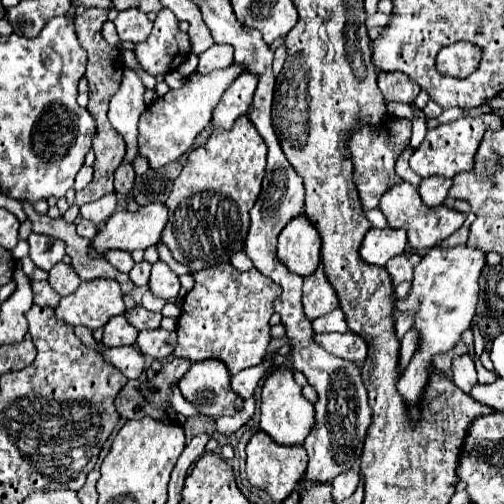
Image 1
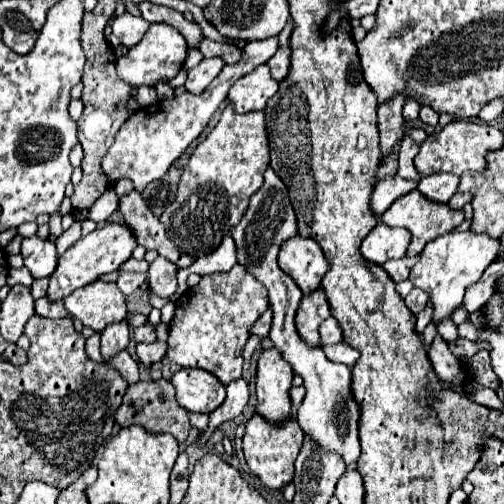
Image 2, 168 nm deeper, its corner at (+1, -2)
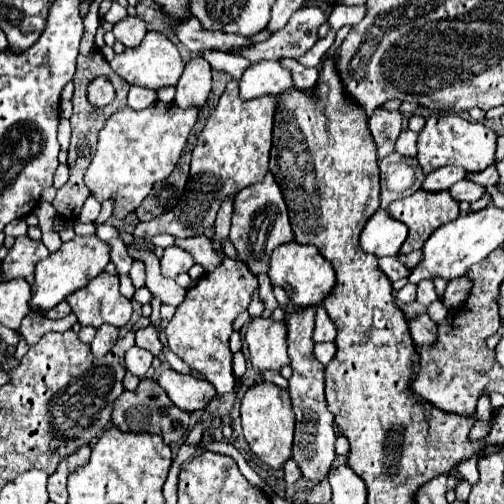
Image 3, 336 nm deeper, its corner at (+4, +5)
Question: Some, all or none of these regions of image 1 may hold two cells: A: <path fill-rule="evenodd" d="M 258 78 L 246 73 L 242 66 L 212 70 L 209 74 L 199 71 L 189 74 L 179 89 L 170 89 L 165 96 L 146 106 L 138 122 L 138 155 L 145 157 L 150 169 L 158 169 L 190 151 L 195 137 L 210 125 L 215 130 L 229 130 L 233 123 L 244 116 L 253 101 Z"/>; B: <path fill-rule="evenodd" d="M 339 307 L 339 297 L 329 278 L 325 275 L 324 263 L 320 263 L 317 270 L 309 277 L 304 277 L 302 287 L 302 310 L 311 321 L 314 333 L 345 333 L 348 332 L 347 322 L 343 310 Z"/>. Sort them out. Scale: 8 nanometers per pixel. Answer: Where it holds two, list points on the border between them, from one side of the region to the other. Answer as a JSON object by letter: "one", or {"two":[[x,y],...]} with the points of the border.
{"A":{"two":[[243,70],[222,93],[211,114],[210,124]]},"B":{"two":[[337,307],[323,314],[310,320]]}}

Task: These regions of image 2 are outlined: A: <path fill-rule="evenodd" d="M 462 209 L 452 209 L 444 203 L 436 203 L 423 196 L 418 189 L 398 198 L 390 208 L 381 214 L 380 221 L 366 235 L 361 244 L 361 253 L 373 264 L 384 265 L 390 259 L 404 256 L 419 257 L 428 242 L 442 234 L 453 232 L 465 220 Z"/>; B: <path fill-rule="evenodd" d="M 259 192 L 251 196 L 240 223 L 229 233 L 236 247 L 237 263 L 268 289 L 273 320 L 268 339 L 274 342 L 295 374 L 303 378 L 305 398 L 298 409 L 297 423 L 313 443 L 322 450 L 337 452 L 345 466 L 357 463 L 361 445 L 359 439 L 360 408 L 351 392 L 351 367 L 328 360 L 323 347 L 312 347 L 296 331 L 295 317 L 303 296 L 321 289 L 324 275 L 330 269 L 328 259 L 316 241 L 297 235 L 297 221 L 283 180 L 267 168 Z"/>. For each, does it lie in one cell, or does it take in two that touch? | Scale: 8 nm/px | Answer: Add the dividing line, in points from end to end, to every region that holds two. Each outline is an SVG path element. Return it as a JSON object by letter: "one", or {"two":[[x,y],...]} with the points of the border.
{"A":{"two":[[380,221],[390,226],[403,227],[409,233],[410,240],[405,255]]},"B":{"two":[[296,235],[287,239],[279,247],[276,261],[278,266],[294,282],[303,295]]}}

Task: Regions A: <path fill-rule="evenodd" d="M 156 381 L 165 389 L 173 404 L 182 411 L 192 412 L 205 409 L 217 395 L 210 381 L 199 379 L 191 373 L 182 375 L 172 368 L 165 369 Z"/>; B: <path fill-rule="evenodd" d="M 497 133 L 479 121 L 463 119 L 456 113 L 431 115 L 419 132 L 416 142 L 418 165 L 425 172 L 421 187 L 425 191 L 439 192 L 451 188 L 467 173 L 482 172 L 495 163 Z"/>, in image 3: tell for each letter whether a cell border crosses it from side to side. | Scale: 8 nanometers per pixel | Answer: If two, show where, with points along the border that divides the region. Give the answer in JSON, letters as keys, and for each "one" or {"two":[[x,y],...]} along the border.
{"A":"one","B":{"two":[[468,172],[461,166],[448,164],[439,166],[425,176]]}}

